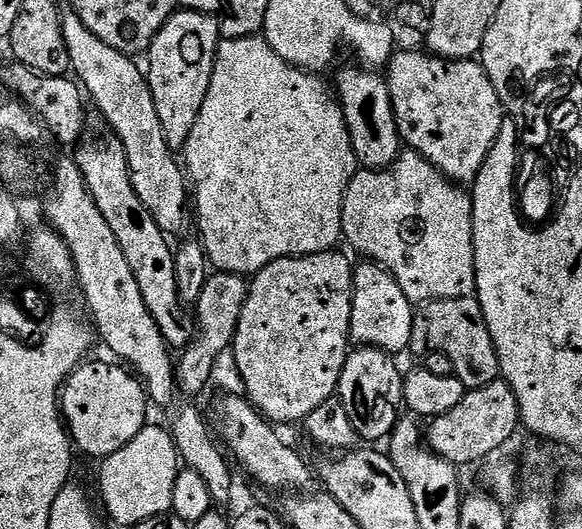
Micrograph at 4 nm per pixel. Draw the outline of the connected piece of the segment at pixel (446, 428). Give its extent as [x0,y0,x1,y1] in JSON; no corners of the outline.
[426,378,520,465]

